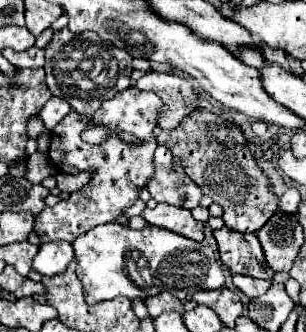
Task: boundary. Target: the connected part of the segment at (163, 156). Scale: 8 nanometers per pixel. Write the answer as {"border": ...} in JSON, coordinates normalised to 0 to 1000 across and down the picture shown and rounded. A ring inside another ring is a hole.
{"border":[[[516,443],[503,461],[503,497],[510,527],[484,551],[484,575],[510,599],[510,611],[549,611],[601,630],[647,623],[660,599],[660,575],[634,545],[621,545],[601,521],[601,509],[569,491],[562,461],[542,443]],[[627,593],[627,599],[595,599]]]}

